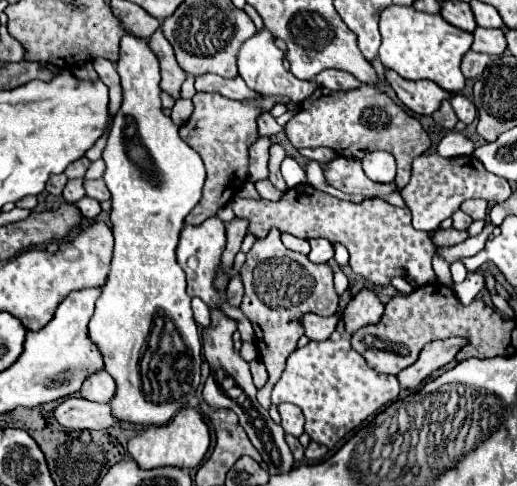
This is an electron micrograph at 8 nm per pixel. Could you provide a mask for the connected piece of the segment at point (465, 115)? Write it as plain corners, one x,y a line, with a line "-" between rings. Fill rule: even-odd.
454,95
454,97
452,97
452,107
454,107
454,111
456,111
456,115
458,115
458,119
460,119
462,123
470,125
470,123
474,121
474,117
476,117
476,107
474,107
472,101
466,99
464,95

